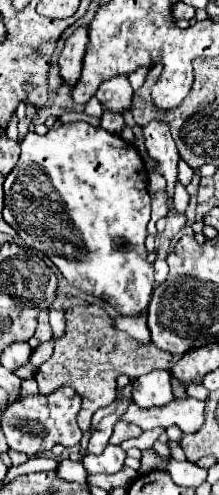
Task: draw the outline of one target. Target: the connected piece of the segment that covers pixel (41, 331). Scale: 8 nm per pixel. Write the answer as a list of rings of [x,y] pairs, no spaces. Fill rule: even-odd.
[[[41,310],[41,314],[39,314],[39,326],[37,326],[35,336],[41,342],[47,342],[47,340],[53,338],[53,332],[51,332],[51,326],[49,326],[49,312],[47,310]]]

